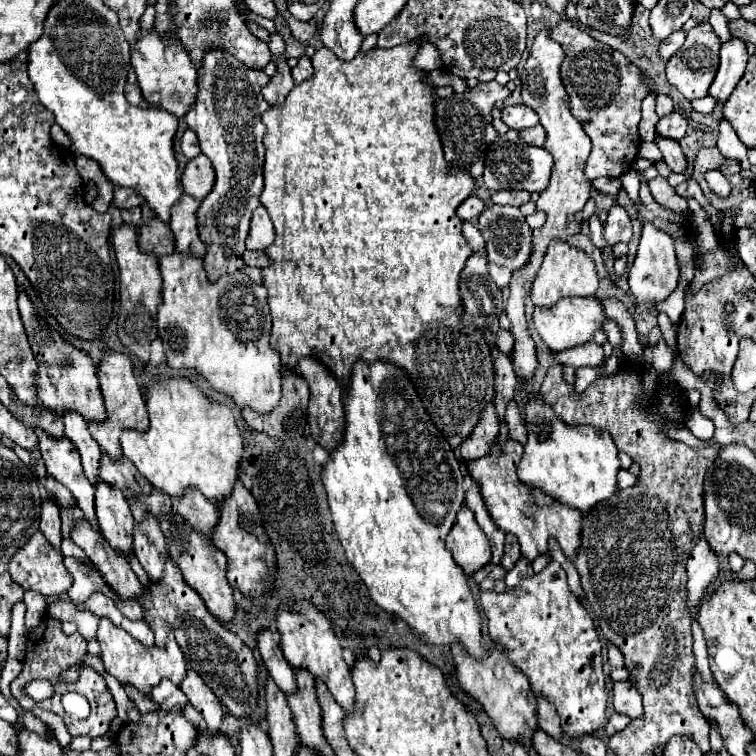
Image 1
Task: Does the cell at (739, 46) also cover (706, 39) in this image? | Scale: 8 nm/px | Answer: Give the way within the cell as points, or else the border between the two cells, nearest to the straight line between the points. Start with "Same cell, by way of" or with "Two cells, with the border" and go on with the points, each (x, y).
Two cells, with the border (709, 94), (709, 88), (712, 86), (713, 80), (715, 79), (716, 73), (718, 72), (719, 52), (721, 49), (721, 44)

